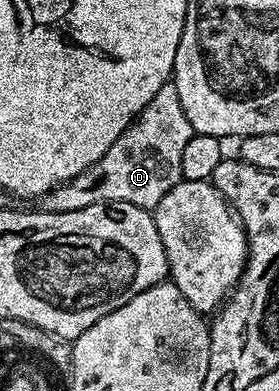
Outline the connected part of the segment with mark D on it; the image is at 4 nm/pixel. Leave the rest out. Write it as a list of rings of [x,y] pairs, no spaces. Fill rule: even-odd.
[[[168,83],[149,99],[149,103],[132,121],[130,127],[119,136],[117,143],[97,159],[81,175],[52,189],[41,198],[41,205],[48,213],[77,211],[93,203],[133,203],[142,209],[153,211],[173,191],[178,181],[183,180],[181,155],[193,136],[189,119],[181,111],[181,98],[174,83]]]

